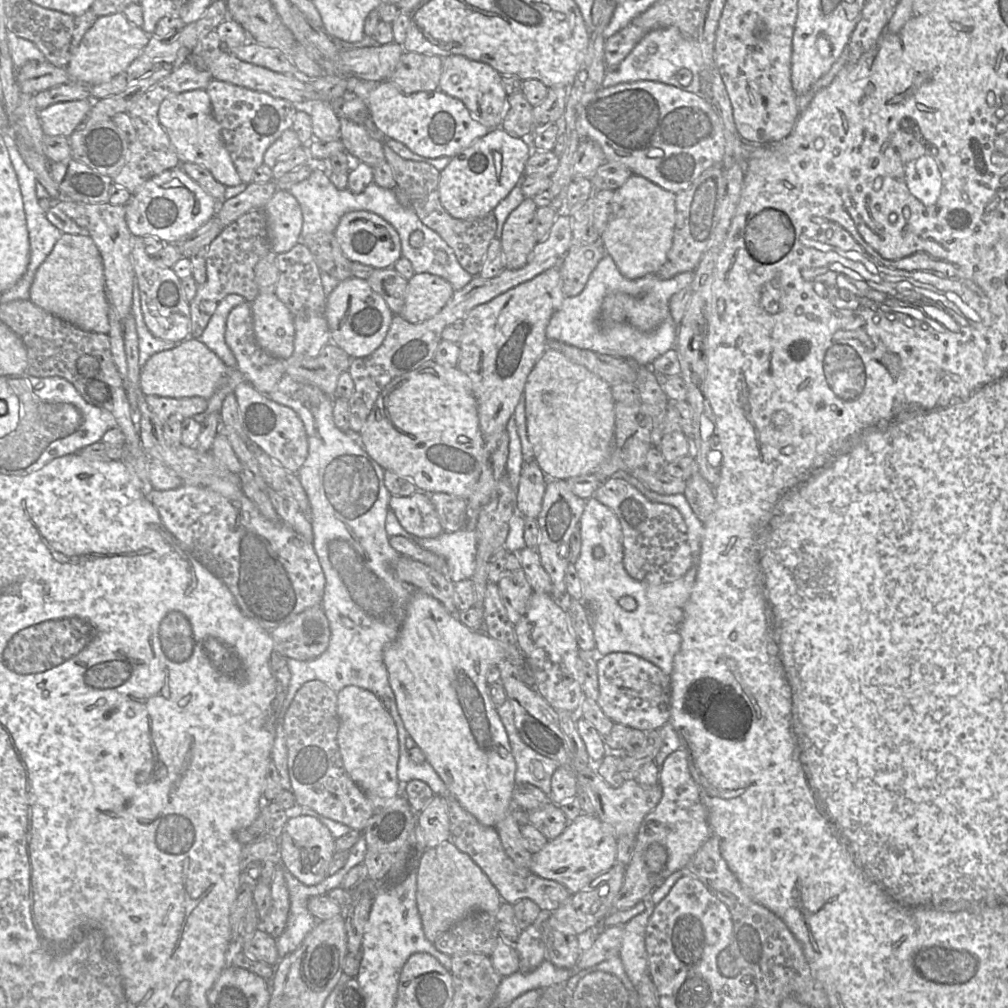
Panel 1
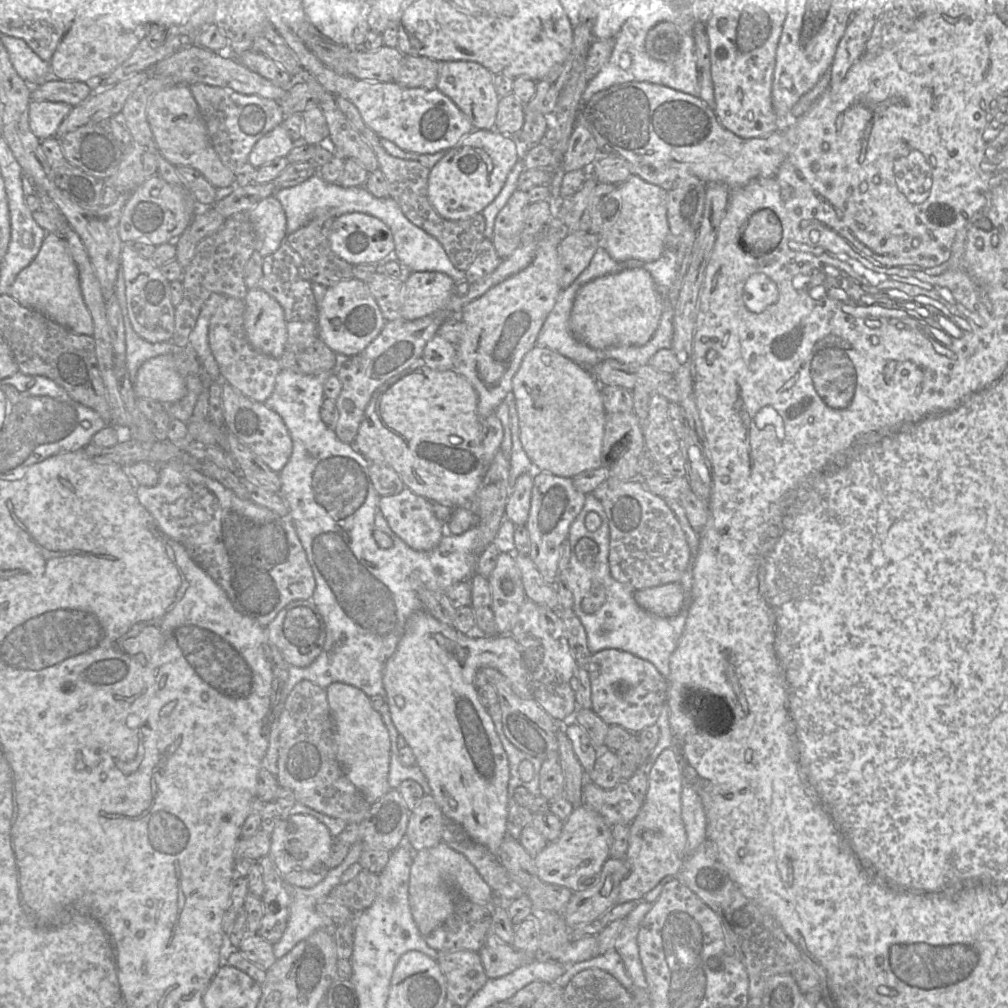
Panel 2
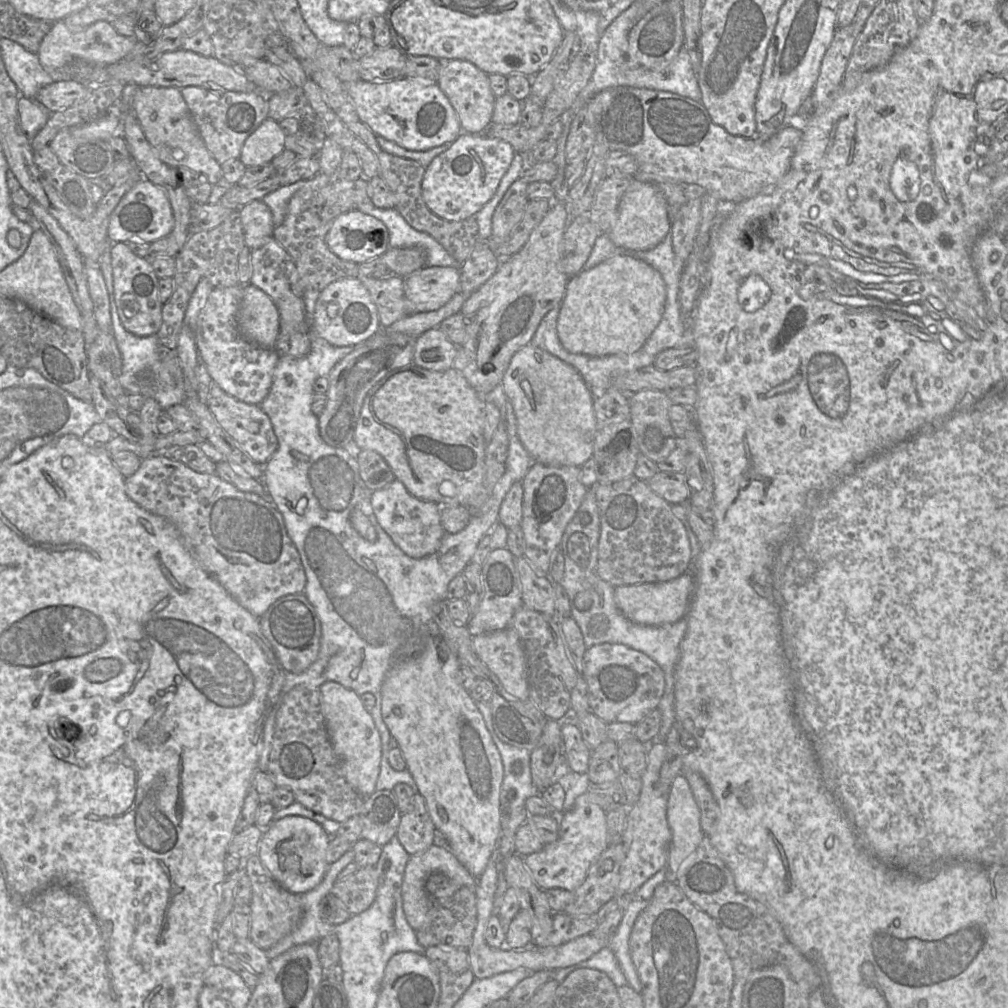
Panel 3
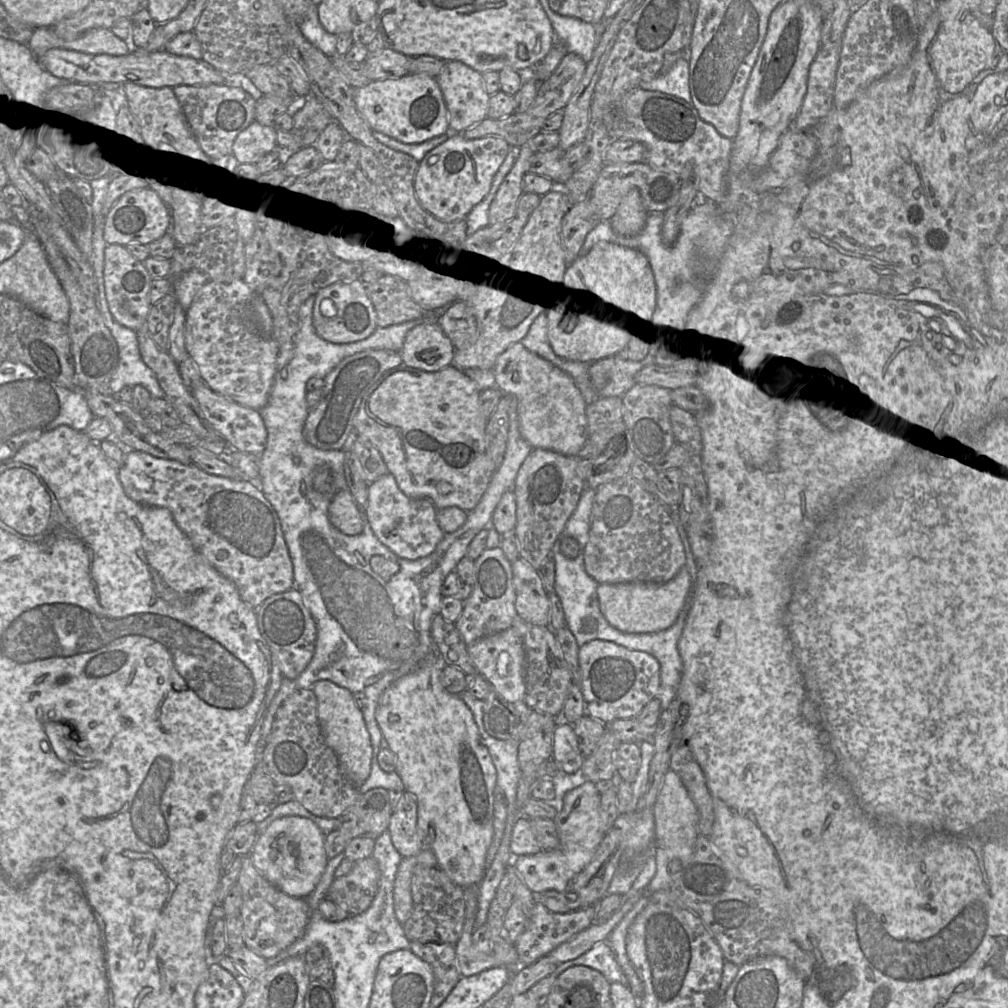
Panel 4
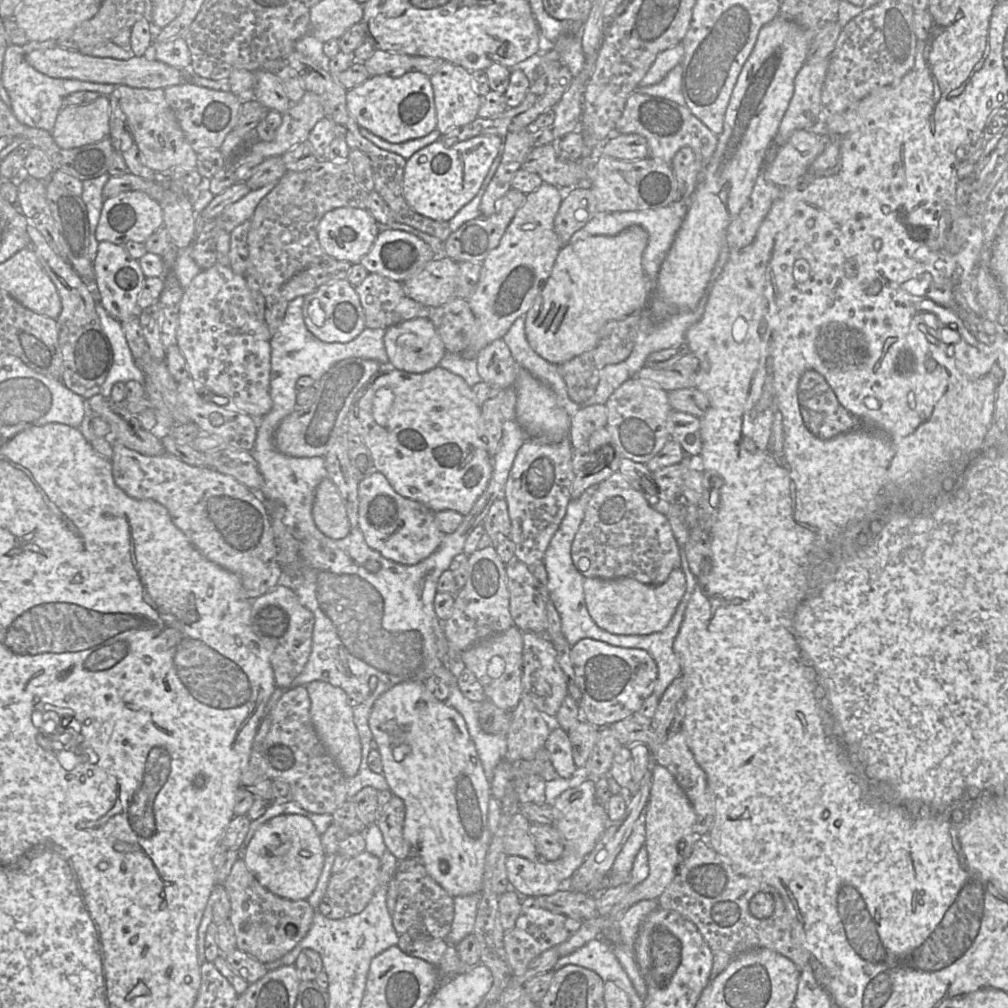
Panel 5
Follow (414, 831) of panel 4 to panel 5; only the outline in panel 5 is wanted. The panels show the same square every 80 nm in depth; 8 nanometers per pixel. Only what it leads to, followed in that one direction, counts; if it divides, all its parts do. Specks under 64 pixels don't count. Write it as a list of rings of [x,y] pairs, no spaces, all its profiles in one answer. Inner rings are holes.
[[[392,796],[382,809],[376,825],[388,850],[399,860],[410,858],[412,847],[403,836],[405,805],[401,798]]]

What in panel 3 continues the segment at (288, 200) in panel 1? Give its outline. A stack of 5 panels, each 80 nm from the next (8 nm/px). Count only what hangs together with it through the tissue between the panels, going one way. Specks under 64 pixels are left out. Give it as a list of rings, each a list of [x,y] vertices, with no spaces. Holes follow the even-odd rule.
[[[255,200],[239,210],[246,246],[254,250],[273,238],[275,225],[271,209],[261,200]]]

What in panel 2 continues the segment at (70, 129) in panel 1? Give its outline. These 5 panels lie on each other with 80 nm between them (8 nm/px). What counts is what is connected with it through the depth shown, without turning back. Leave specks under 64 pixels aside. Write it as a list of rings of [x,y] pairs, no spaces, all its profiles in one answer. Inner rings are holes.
[[[31,101],[29,104],[29,126],[32,133],[40,141],[55,137],[61,122],[72,108],[65,103]]]

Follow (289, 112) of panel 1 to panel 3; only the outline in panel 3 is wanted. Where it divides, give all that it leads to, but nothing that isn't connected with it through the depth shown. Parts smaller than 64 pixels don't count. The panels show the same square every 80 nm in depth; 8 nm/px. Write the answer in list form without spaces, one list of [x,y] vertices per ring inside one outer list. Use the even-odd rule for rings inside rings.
[[[197,86],[180,90],[207,149],[220,164],[239,159],[245,140],[268,118],[269,94],[212,90]]]

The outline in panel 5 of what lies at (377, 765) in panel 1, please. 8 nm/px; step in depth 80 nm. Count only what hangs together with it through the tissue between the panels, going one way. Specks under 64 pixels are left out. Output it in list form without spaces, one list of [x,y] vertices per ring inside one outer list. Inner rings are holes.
[[[313,681],[305,687],[311,701],[311,721],[320,741],[344,776],[346,778],[355,776],[362,761],[362,746],[354,723],[353,707],[348,701],[348,694],[342,688],[323,681]]]

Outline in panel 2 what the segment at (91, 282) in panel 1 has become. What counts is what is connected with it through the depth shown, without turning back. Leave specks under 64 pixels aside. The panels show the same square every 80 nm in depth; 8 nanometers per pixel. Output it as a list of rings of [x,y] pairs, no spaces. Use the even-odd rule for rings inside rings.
[[[46,234],[37,255],[16,276],[7,295],[77,334],[93,335],[93,319],[81,293],[78,268],[60,235]]]

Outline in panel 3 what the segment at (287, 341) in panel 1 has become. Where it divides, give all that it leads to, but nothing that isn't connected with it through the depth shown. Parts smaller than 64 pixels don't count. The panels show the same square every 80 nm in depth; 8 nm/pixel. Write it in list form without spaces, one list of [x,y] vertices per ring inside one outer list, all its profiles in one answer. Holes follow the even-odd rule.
[[[251,284],[244,289],[239,309],[239,329],[253,344],[275,348],[280,333],[279,310],[268,294]]]

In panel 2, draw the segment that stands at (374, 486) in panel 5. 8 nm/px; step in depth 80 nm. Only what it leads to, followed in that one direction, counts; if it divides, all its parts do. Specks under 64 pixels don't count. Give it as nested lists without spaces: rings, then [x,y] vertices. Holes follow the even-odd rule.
[[[407,487],[398,494],[380,496],[378,510],[383,514],[390,529],[414,550],[434,549],[446,533],[444,524],[436,516],[432,503]]]

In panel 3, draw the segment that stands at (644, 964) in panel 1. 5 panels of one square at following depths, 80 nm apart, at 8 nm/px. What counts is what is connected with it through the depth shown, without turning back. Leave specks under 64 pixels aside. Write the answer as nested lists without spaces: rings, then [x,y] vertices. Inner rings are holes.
[[[633,898],[609,940],[609,946],[619,962],[628,985],[639,993],[642,992],[642,984],[630,953],[630,935],[636,919],[648,904],[647,900]]]

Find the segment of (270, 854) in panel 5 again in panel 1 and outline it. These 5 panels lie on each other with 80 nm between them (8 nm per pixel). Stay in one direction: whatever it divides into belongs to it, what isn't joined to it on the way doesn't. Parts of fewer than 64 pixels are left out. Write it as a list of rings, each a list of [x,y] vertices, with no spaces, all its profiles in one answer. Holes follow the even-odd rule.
[[[292,816],[286,822],[278,840],[278,862],[301,883],[313,886],[328,876],[335,850],[335,839],[329,829],[312,816]]]

